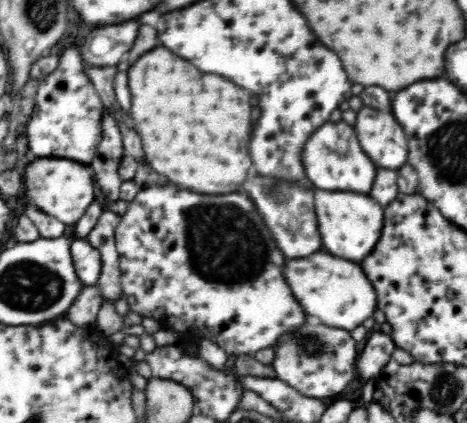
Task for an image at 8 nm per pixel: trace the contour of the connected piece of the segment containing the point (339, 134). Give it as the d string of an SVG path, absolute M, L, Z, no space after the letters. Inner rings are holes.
M324 123L318 127L307 140L303 149L303 163L307 177L319 189L327 191L359 191L369 195L372 190L376 171L371 159L359 147L355 129L341 123ZM343 143L347 145L349 153L343 157Z

